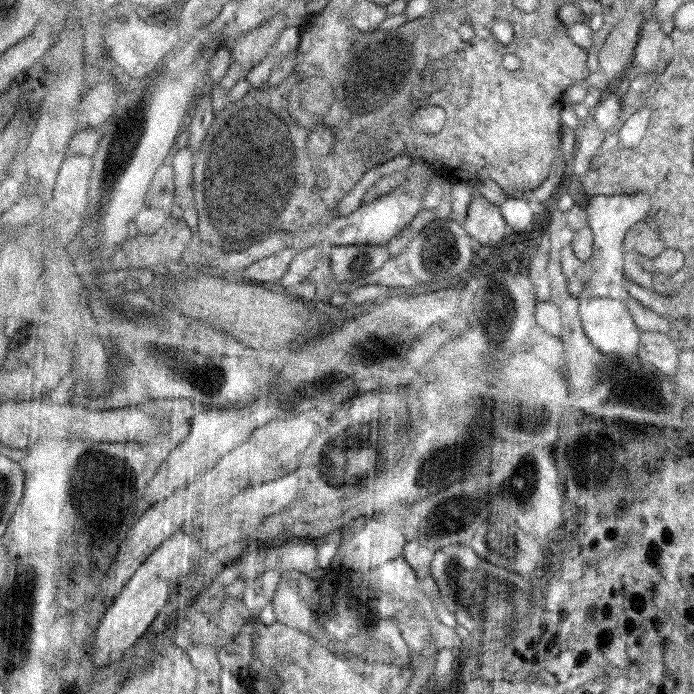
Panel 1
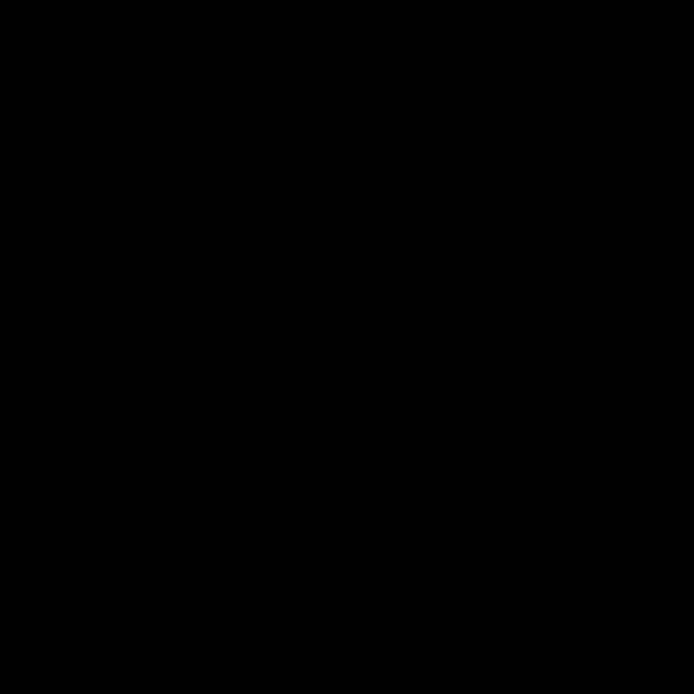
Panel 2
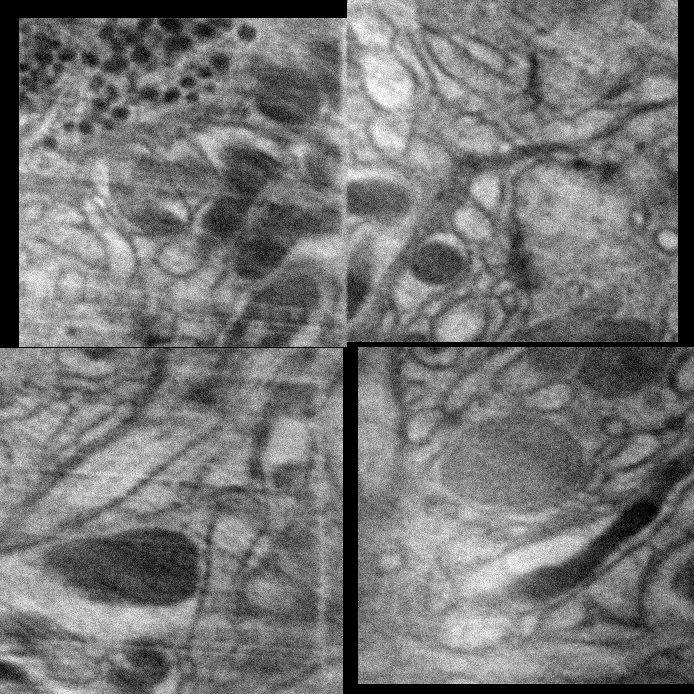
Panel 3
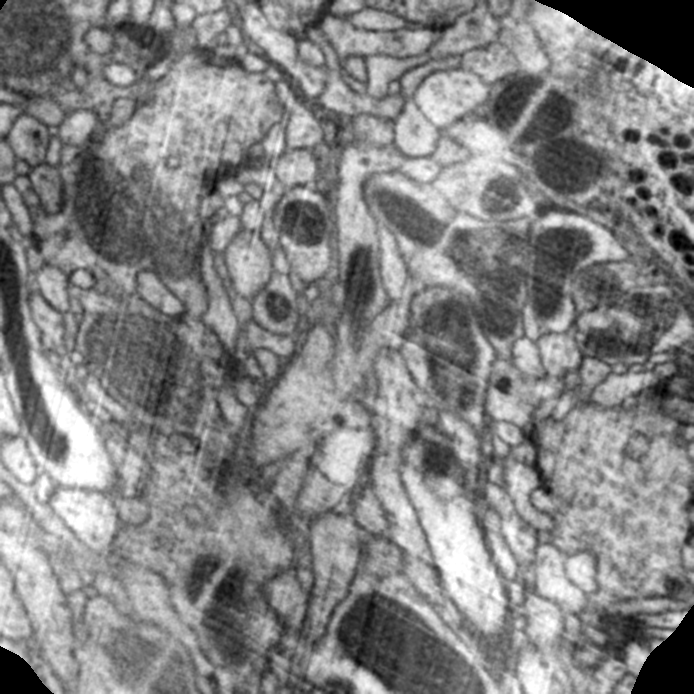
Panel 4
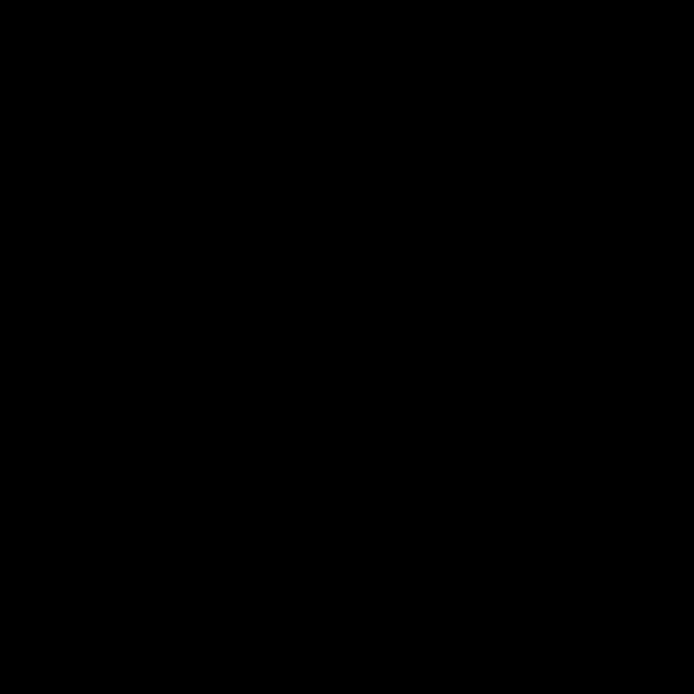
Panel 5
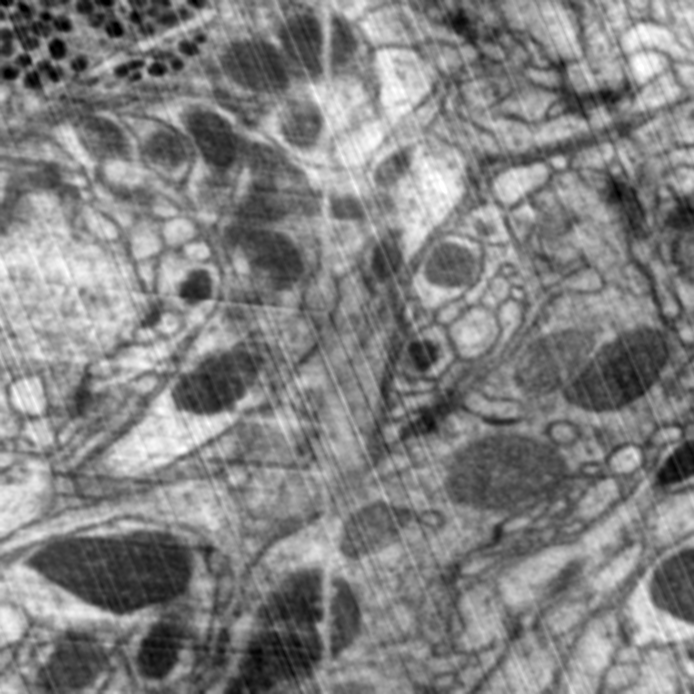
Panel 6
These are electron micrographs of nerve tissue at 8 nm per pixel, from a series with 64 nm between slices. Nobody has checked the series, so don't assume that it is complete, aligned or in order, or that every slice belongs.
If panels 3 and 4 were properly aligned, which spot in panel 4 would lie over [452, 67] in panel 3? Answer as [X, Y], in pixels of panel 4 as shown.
[397, 51]

